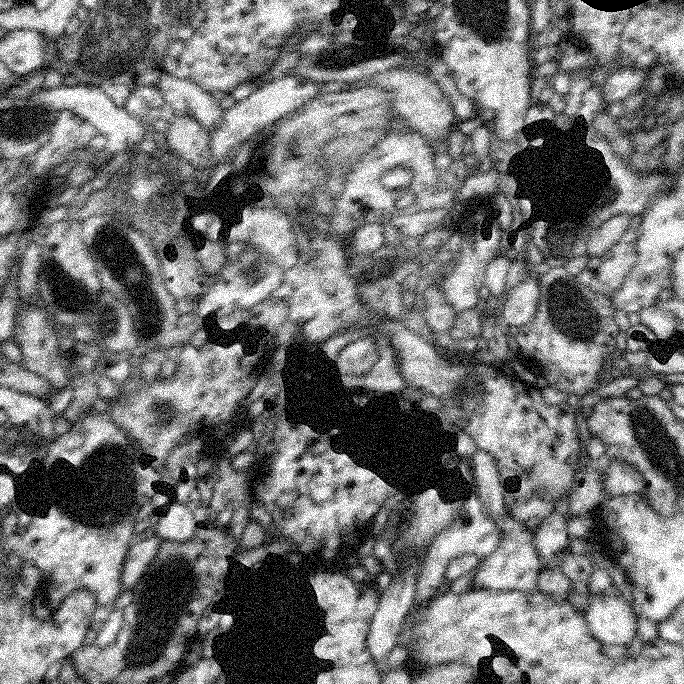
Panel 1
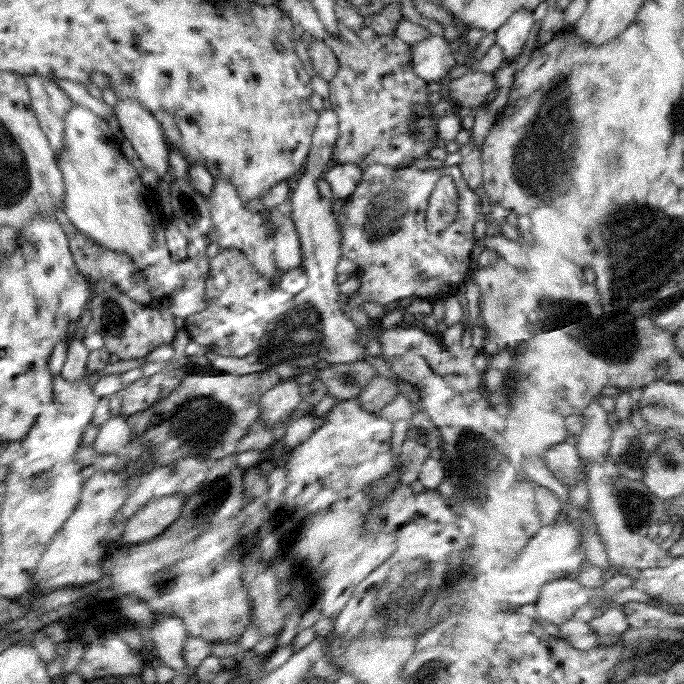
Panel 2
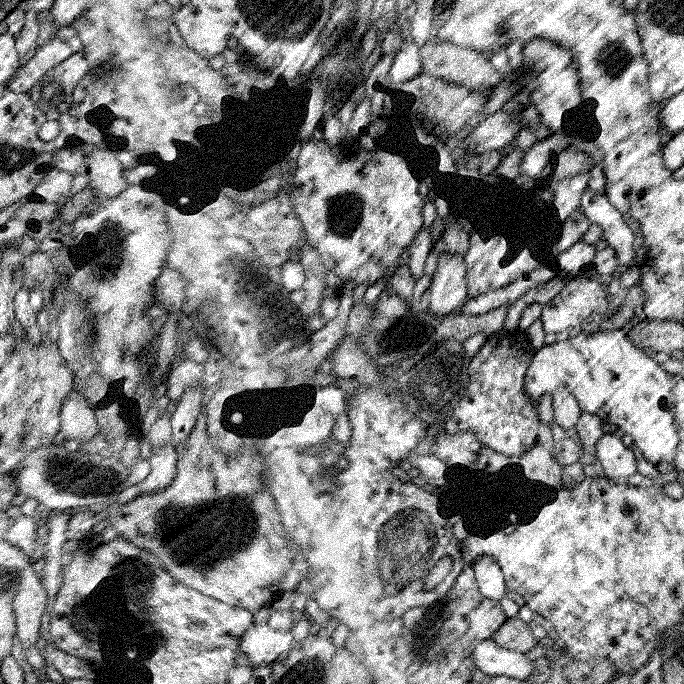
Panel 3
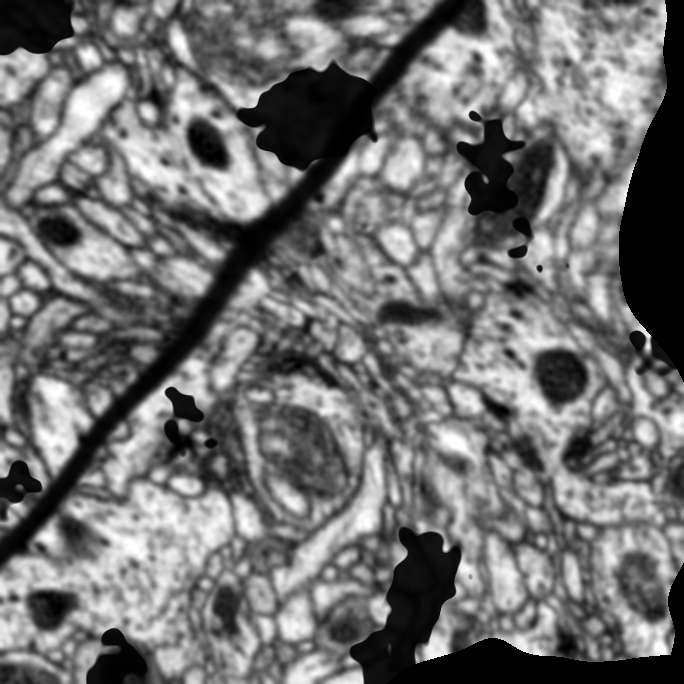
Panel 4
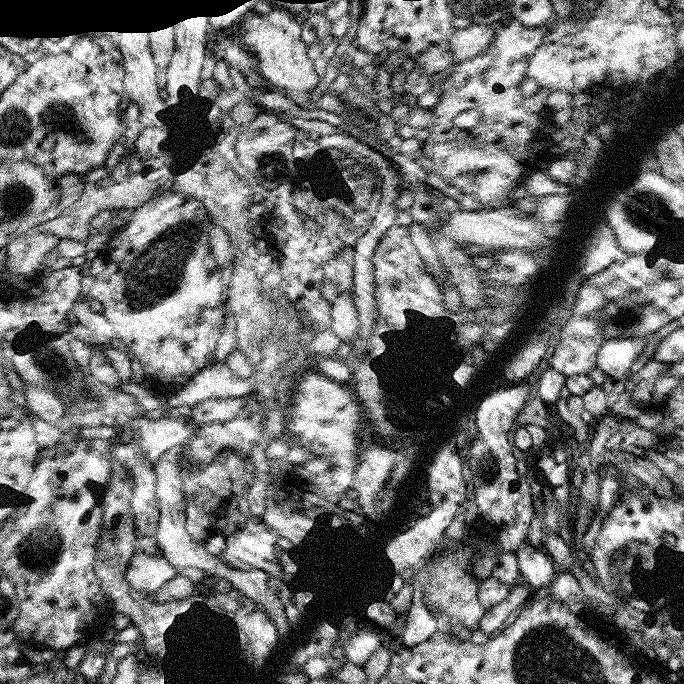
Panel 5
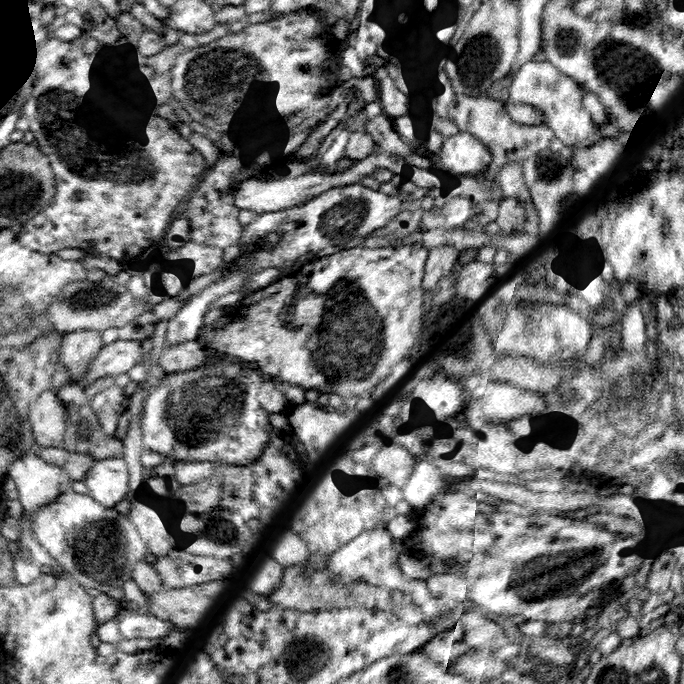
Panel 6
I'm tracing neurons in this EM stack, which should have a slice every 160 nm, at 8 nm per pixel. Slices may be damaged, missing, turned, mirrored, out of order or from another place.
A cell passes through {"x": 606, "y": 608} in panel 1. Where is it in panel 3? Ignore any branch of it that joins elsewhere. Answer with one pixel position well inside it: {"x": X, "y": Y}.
{"x": 618, "y": 459}

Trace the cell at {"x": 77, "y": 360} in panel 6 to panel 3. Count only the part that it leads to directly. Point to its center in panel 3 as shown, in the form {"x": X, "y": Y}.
{"x": 516, "y": 634}

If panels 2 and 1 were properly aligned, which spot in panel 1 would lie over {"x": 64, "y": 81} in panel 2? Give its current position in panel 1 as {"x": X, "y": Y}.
{"x": 659, "y": 632}

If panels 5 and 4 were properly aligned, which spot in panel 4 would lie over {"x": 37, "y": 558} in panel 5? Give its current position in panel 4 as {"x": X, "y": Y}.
{"x": 565, "y": 370}

